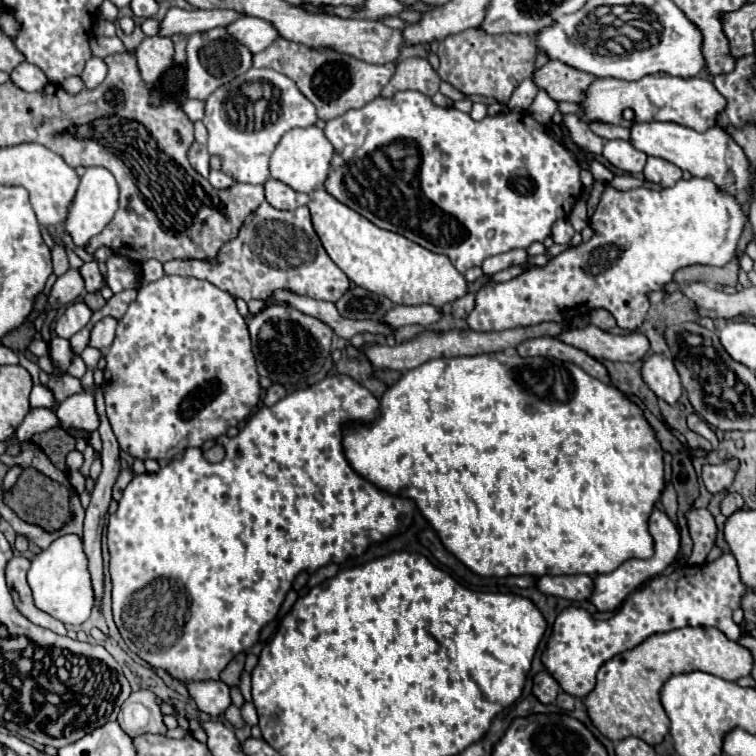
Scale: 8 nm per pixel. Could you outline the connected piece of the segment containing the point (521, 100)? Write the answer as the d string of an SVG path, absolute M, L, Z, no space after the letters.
M525 78L525 80L519 84L519 88L513 92L507 108L509 108L509 110L527 110L527 108L531 106L531 102L535 100L537 92L539 92L537 88L539 88L539 86L535 84L533 78Z

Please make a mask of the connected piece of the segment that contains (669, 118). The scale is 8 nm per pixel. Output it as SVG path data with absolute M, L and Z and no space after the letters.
M649 74L643 76L637 82L627 82L627 80L617 80L617 78L599 78L587 88L587 98L581 104L583 110L583 120L601 120L617 126L629 126L621 118L621 112L625 108L635 110L635 116L639 122L651 122L651 120L661 120L661 122L679 122L687 128L693 130L709 130L717 124L717 116L725 110L727 100L717 92L711 80L695 76L689 80L671 76L671 74Z

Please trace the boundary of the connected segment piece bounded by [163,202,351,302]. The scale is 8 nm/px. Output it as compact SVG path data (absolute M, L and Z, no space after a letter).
M263 202L251 218L239 230L235 242L227 242L219 250L217 262L207 260L171 260L163 264L165 274L193 276L199 280L209 280L221 290L229 292L233 298L261 298L267 300L271 290L289 288L297 294L307 294L317 300L337 302L349 290L349 278L343 270L327 256L317 232L313 230L307 206L293 212L277 210L269 202Z

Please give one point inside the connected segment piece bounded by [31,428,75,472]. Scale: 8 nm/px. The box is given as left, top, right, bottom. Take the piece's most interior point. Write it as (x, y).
(62, 443)

